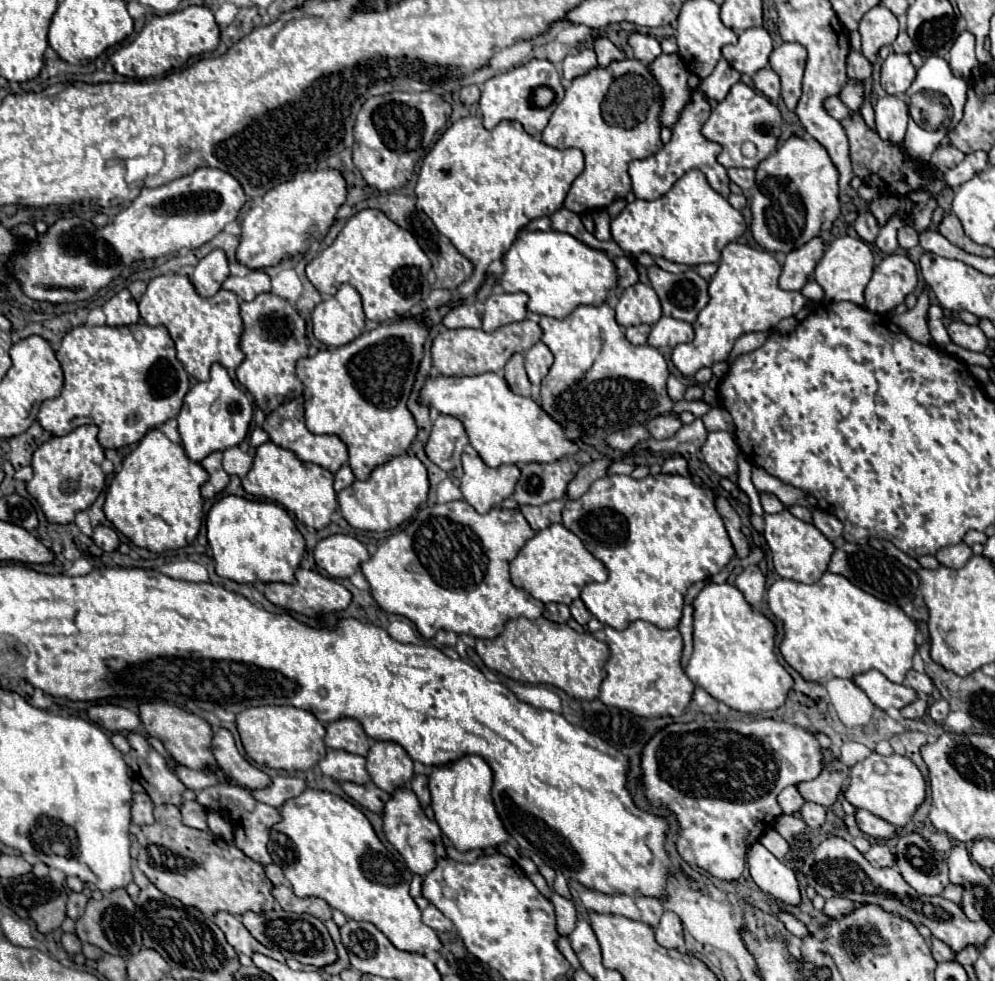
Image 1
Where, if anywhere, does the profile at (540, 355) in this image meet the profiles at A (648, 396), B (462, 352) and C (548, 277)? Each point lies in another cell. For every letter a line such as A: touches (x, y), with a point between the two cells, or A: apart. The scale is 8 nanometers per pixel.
A: touches (551, 364)
B: touches (532, 345)
C: apart

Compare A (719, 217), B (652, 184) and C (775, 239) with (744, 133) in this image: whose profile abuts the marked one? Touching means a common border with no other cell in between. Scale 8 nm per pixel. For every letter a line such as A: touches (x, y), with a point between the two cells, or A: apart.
A: apart
B: touches (713, 140)
C: touches (766, 157)

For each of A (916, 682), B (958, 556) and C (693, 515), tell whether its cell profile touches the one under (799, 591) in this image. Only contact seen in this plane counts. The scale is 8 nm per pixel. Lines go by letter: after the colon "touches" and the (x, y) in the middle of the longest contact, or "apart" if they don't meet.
A: touches (906, 675)
B: apart
C: apart

